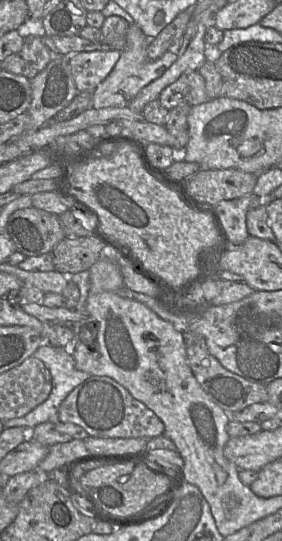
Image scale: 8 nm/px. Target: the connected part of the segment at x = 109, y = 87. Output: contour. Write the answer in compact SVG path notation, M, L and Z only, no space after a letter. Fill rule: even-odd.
M131 24L126 35L126 45L110 74L92 92L93 108L126 107L142 88L161 77L177 60L177 54L165 52L160 58L150 61L146 50L151 39L136 25Z

